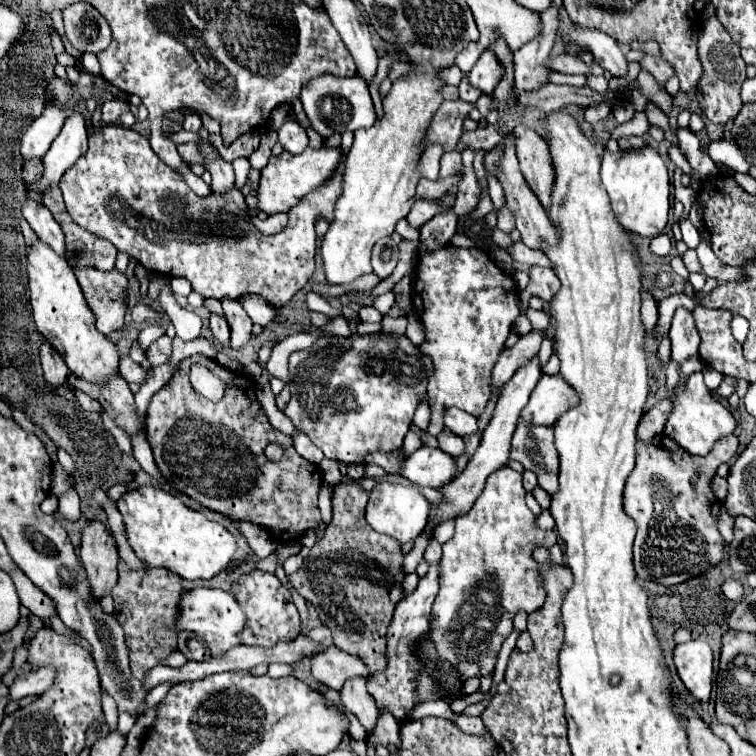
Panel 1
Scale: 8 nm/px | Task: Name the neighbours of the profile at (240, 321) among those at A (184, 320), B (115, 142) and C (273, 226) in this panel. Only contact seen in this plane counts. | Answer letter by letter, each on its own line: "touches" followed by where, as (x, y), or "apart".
A: apart
B: touches (230, 297)
C: apart

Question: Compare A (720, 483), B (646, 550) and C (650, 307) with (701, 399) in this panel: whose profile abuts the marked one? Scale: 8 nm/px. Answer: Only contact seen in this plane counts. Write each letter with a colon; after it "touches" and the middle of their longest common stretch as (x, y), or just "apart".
A: apart
B: touches (691, 453)
C: apart

